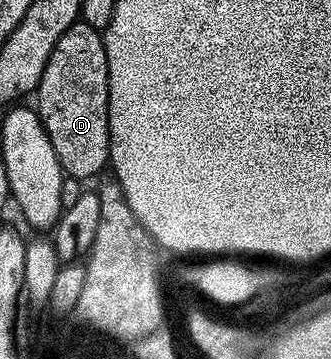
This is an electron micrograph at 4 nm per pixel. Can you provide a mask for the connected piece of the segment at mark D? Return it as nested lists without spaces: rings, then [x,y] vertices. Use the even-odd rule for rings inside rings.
[[[79,21],[60,39],[36,92],[36,109],[69,178],[92,179],[110,160],[110,70],[103,34]]]

